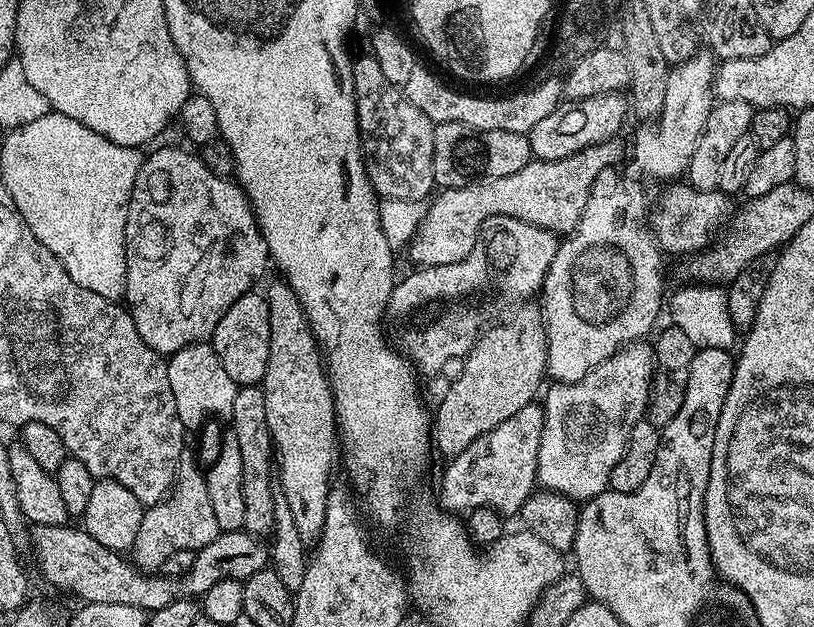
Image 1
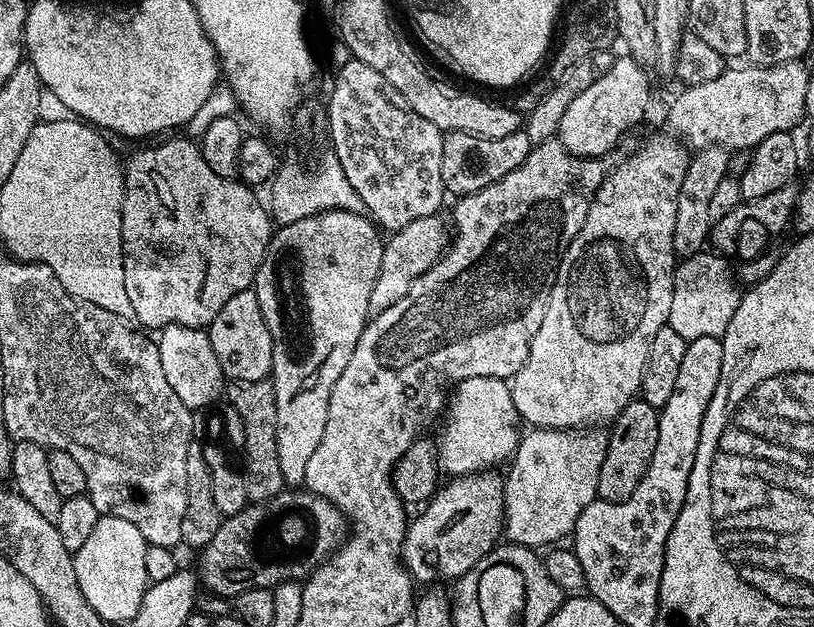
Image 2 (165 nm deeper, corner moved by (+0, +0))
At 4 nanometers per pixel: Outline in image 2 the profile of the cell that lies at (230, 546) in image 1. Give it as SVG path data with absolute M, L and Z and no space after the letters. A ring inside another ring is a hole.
M285 490L266 502L249 503L240 513L221 519L218 534L214 534L199 553L198 580L207 591L227 598L234 598L242 590L251 588L273 589L287 580L300 582L311 576L312 571L344 543L349 532L348 521L326 498L307 490Z

